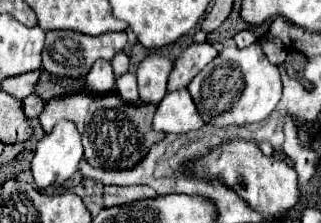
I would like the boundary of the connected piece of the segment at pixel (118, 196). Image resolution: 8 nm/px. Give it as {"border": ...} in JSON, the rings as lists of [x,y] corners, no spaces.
{"border":[[[105,186],[105,190],[103,190],[105,206],[121,206],[121,204],[129,204],[133,200],[153,198],[153,196],[157,196],[157,194],[149,186]]]}

